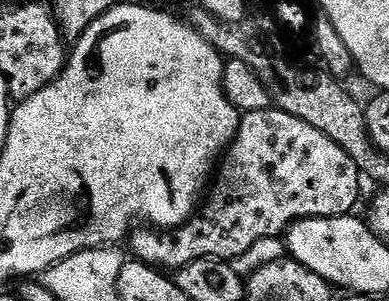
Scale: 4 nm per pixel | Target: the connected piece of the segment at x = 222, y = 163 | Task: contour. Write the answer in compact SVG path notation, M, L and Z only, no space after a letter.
M275 108L244 114L236 139L219 159L214 181L206 194L208 203L199 207L198 216L189 218L183 226L175 228L133 229L130 235L131 257L161 272L181 270L194 264L194 260L203 258L237 258L253 244L258 244L258 240L287 235L288 229L296 222L307 218L337 218L352 214L352 205L356 202L356 178L356 161L346 156L346 152L342 152L342 148L334 144L330 136L318 132L314 124L306 124L306 120L298 120L298 116L290 116Z

